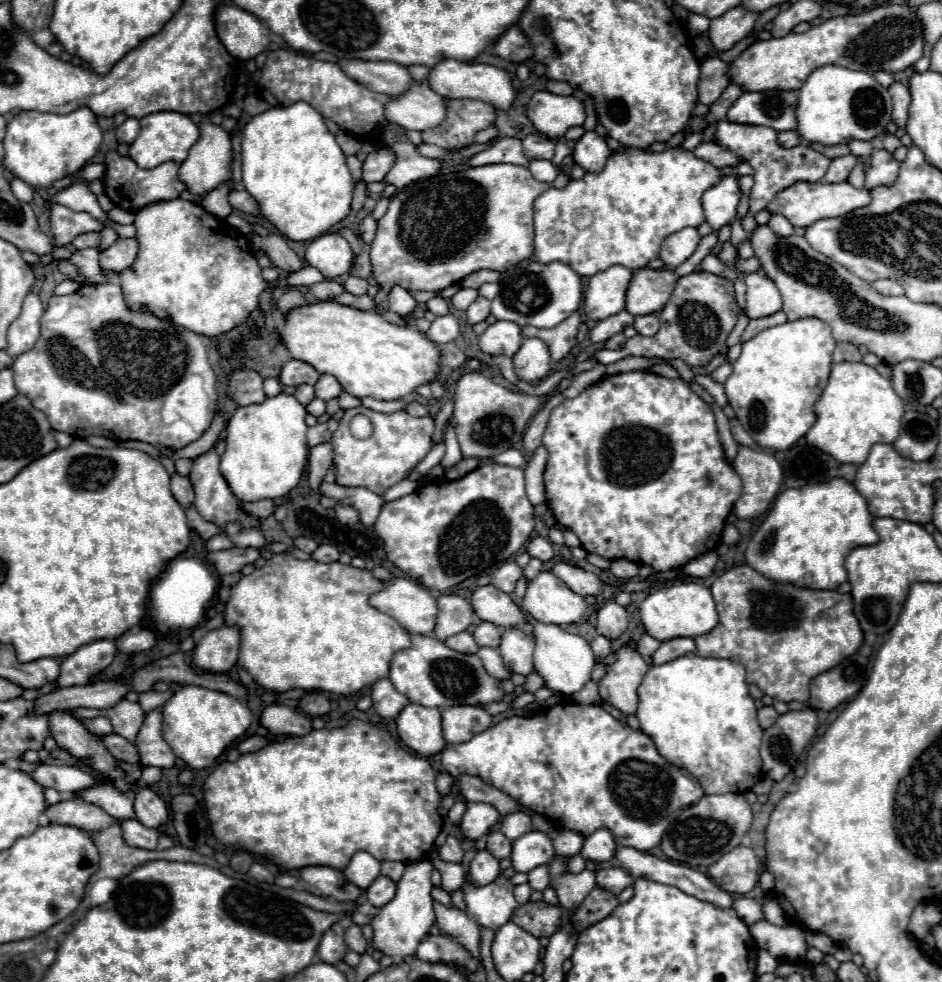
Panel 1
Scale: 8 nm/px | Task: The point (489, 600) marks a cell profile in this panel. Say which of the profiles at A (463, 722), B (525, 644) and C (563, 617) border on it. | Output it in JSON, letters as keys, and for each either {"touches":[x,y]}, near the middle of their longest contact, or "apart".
{"A":"apart","B":{"touches":[512,627]},"C":{"touches":[523,610]}}

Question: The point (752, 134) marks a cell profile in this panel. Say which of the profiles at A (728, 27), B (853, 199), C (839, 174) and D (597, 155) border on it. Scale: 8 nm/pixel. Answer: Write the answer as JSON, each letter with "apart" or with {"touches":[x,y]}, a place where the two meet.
{"A":"apart","B":{"touches":[790,185]},"C":{"touches":[826,171]},"D":"apart"}

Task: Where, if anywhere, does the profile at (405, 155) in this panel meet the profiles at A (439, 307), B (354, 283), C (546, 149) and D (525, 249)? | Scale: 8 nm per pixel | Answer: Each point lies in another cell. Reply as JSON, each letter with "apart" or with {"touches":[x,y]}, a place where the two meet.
{"A":"apart","B":"apart","C":"apart","D":{"touches":[419,180]}}

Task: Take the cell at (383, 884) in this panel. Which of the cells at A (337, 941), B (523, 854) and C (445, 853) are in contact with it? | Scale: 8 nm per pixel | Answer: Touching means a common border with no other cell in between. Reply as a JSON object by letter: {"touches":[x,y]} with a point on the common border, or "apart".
{"A":"apart","B":"apart","C":"apart"}

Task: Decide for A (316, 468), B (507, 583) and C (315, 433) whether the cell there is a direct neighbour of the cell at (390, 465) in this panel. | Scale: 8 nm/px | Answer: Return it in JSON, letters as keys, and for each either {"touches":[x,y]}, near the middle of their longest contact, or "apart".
{"A":{"touches":[332,452]},"B":"apart","C":{"touches":[334,431]}}

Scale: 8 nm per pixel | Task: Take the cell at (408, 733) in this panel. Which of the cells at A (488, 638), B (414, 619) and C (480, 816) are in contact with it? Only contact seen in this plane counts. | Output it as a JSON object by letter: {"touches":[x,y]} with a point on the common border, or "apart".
{"A":"apart","B":"apart","C":"apart"}

